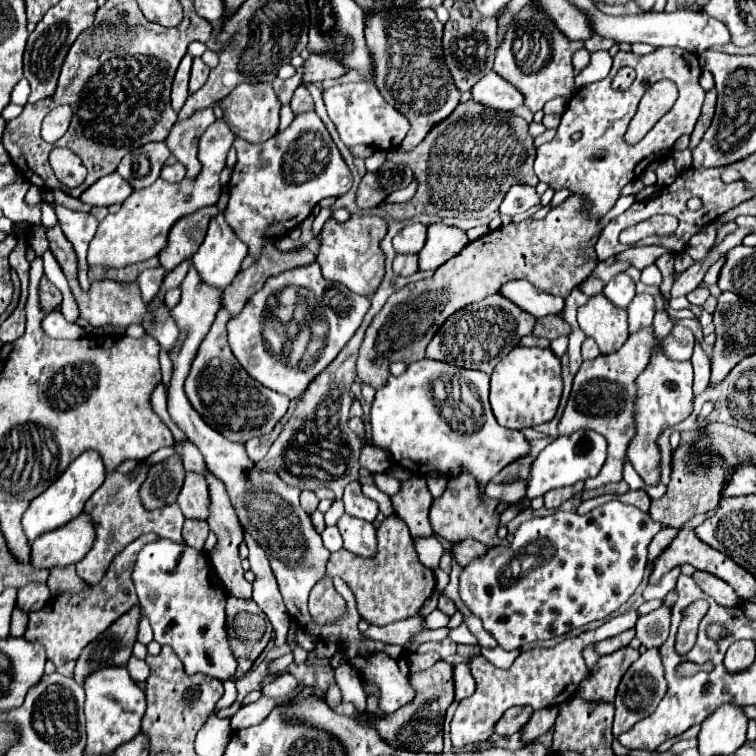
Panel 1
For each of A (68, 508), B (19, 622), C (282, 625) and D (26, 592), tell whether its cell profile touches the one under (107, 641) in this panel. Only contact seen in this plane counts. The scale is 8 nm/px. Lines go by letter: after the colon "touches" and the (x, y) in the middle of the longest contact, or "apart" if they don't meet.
A: apart
B: apart
C: apart
D: apart

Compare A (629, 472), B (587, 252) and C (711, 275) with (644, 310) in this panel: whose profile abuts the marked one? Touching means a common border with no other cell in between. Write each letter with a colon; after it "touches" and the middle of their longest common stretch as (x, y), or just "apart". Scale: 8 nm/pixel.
A: apart
B: apart
C: apart

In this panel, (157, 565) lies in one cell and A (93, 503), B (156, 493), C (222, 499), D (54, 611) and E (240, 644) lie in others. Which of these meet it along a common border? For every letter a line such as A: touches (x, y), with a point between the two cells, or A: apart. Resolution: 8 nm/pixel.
A: touches (172, 540)
B: apart
C: touches (217, 575)
D: touches (135, 591)
E: touches (227, 638)

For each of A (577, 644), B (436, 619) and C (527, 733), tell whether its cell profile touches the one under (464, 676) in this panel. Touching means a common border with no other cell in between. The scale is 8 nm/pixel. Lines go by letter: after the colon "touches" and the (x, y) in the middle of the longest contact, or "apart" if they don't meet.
A: touches (474, 681)
B: apart
C: apart

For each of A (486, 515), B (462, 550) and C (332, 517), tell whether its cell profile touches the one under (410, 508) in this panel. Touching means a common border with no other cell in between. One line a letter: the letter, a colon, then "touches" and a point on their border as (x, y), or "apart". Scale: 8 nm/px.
A: touches (429, 519)
B: apart
C: apart

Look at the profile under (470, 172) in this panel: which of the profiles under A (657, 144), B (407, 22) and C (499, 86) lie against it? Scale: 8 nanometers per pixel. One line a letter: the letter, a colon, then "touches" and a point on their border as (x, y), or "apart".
A: touches (533, 166)
B: touches (429, 131)
C: touches (491, 107)

